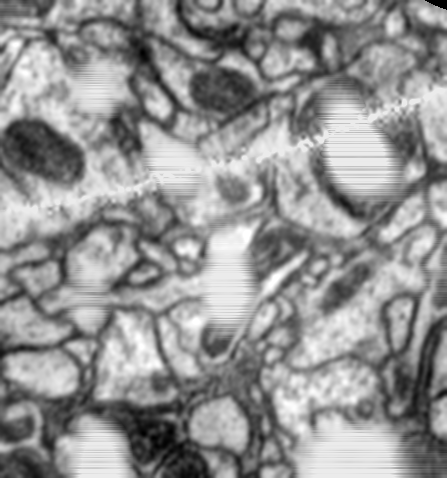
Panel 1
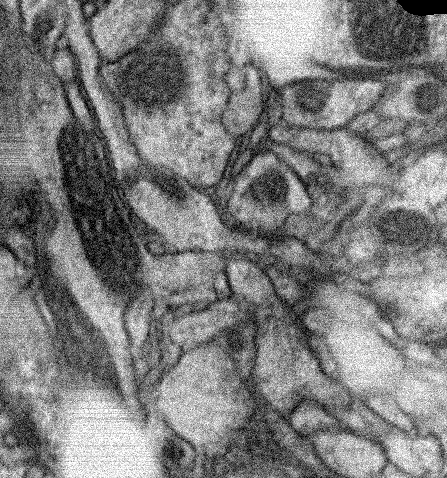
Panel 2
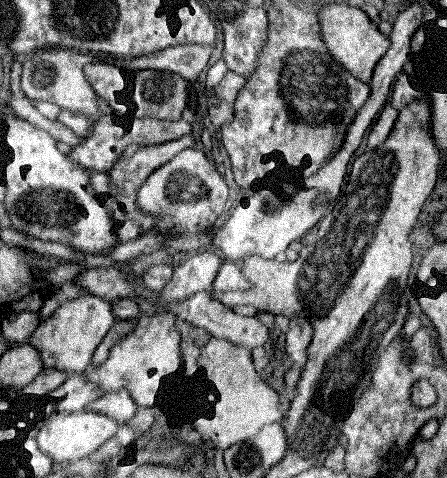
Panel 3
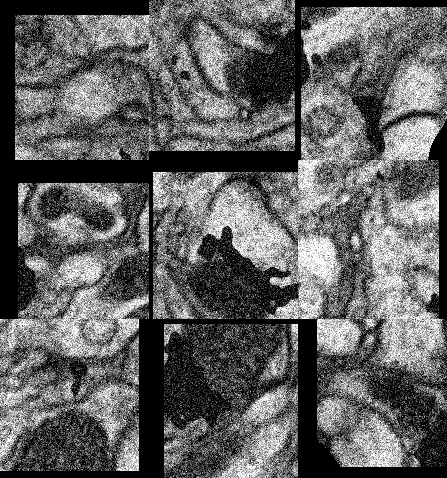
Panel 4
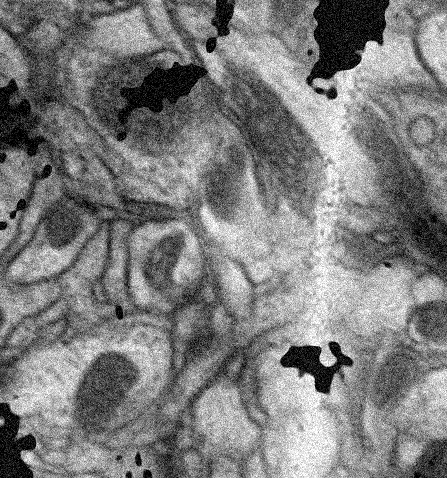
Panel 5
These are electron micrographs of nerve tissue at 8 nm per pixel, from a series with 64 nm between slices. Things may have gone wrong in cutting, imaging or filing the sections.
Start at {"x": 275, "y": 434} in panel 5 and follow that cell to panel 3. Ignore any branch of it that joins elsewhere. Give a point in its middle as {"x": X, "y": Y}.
{"x": 78, "y": 392}

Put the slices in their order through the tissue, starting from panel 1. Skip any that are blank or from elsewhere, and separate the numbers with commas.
1, 4, 5, 3, 2

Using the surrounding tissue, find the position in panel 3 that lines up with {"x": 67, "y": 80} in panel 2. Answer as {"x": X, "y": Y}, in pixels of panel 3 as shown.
{"x": 398, "y": 101}

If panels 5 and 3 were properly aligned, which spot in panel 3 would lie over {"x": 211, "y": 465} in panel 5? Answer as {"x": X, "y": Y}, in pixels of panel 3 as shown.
{"x": 35, "y": 341}

